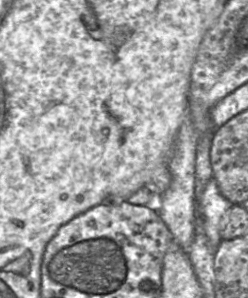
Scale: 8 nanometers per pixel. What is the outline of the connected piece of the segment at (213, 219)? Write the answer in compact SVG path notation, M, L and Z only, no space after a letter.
M214 178L202 188L197 198L197 210L202 227L210 244L215 248L218 248L223 240L220 235L221 221L232 206L232 203L221 194Z

